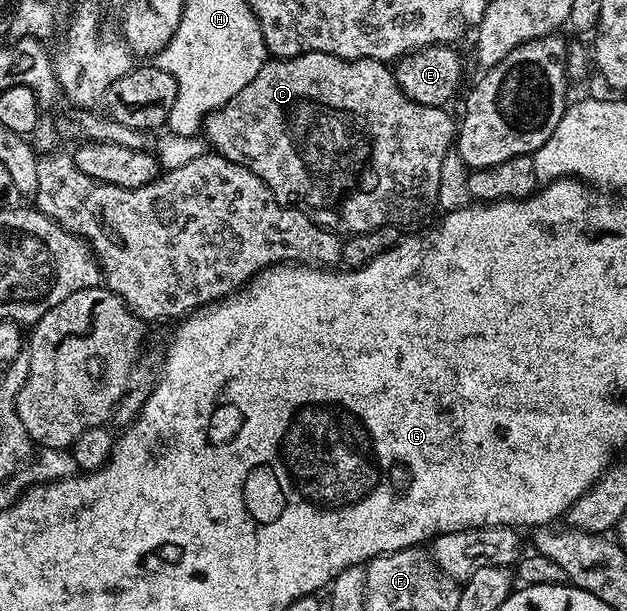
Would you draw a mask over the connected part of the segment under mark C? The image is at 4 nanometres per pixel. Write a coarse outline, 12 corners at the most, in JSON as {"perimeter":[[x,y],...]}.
{"perimeter":[[268,59],[218,155],[328,232],[436,207],[456,121],[382,60]]}

